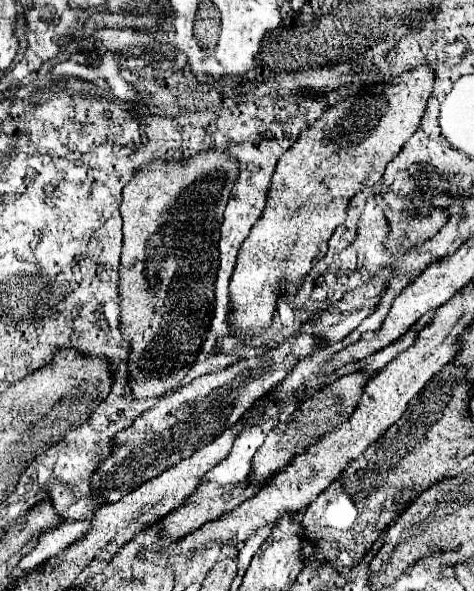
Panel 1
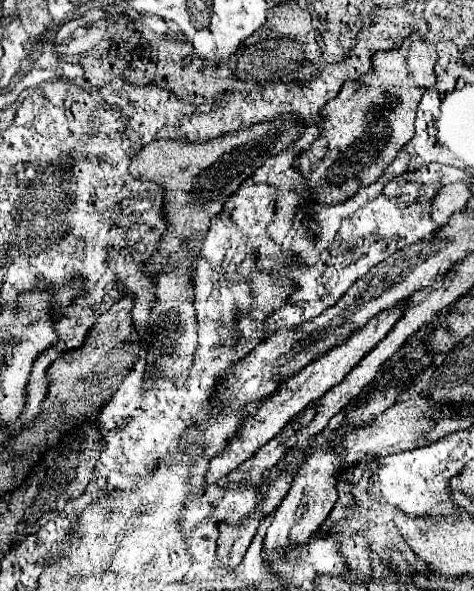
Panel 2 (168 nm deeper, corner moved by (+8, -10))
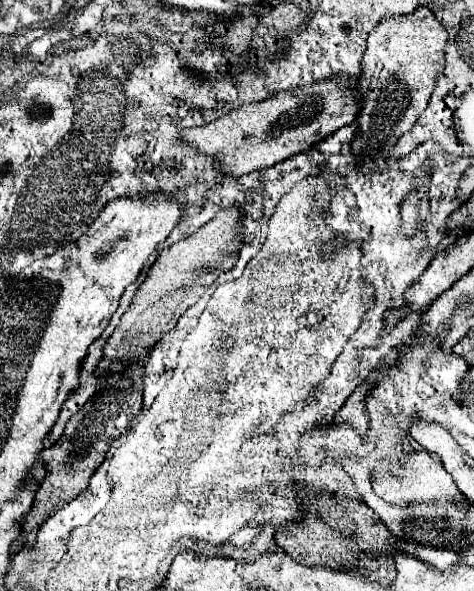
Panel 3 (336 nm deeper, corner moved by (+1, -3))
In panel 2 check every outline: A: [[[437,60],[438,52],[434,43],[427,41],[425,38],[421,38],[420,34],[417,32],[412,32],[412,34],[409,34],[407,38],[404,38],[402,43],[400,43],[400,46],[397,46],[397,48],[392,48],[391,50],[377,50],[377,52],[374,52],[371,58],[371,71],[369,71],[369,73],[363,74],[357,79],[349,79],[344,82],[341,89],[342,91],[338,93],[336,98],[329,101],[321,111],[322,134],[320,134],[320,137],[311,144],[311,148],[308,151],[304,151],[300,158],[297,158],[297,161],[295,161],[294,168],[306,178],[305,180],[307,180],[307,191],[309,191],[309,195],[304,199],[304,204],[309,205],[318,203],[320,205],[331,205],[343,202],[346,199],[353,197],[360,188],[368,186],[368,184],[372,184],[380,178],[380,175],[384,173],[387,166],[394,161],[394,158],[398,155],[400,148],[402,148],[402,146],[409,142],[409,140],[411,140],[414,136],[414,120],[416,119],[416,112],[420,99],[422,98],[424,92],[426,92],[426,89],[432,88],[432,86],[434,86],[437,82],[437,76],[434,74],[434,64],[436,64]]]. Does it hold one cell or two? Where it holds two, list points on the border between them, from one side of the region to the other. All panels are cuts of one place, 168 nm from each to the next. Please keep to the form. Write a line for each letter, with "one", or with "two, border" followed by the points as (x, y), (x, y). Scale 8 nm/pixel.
A: one

